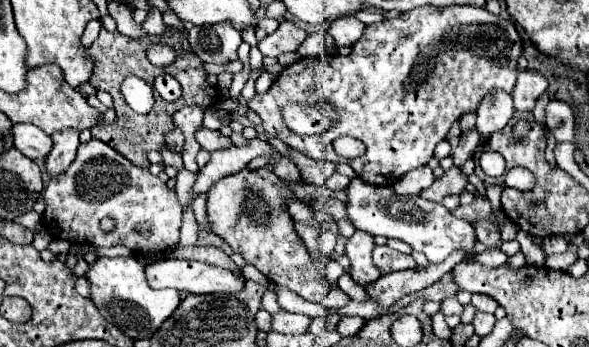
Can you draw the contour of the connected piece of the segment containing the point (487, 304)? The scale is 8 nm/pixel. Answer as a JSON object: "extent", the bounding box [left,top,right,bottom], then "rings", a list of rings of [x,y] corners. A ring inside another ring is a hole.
{"extent":[471,294,498,312],"rings":[[[474,294],[471,304],[476,306],[476,310],[480,310],[480,312],[496,312],[496,308],[498,308],[498,302],[488,298],[486,294]]]}

